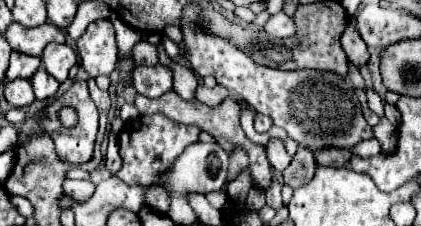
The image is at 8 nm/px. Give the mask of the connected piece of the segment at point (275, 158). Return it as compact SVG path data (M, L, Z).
M271 138L270 142L266 144L266 154L268 154L268 160L270 164L276 168L276 170L284 170L286 164L290 164L290 156L286 154L286 149L280 138Z

